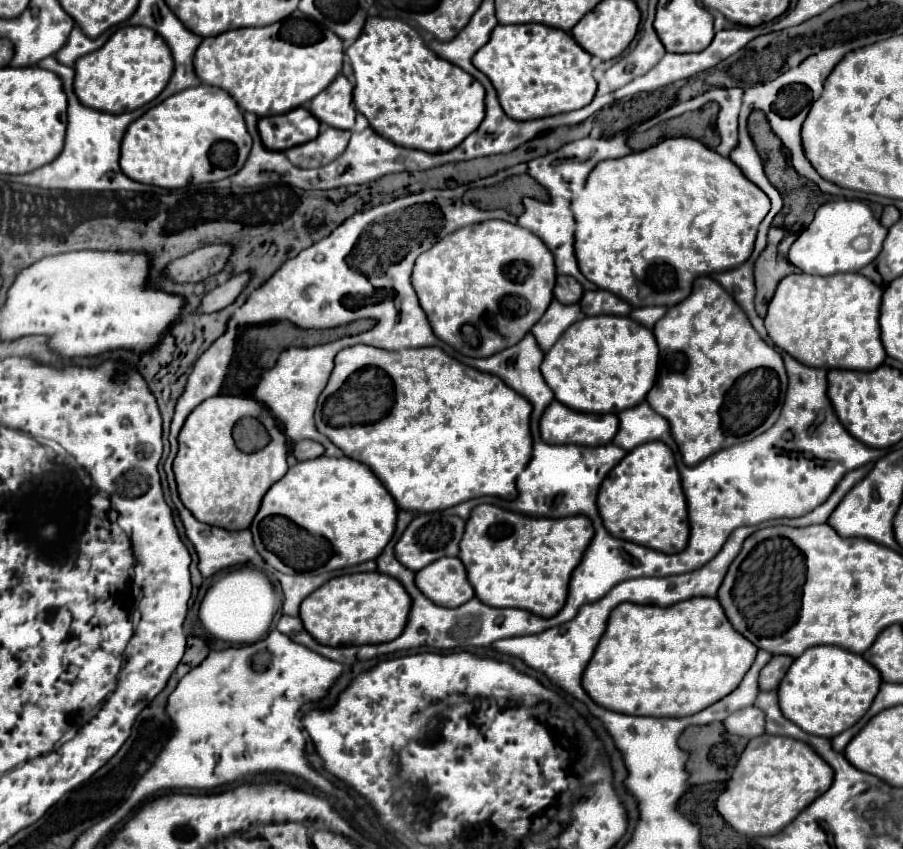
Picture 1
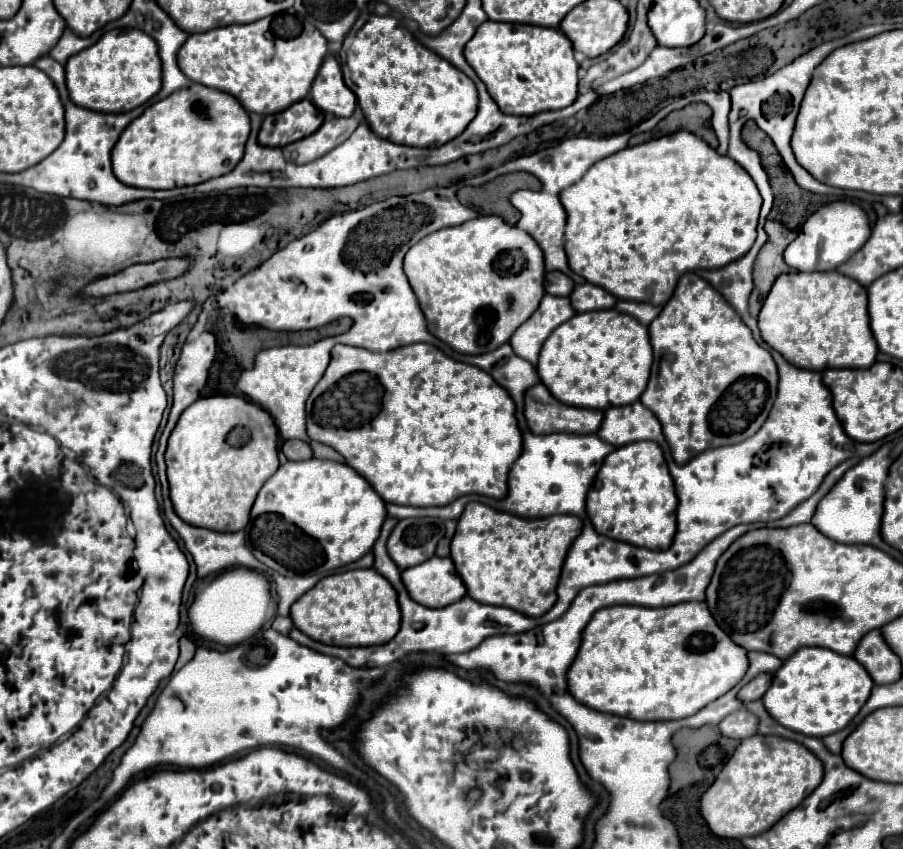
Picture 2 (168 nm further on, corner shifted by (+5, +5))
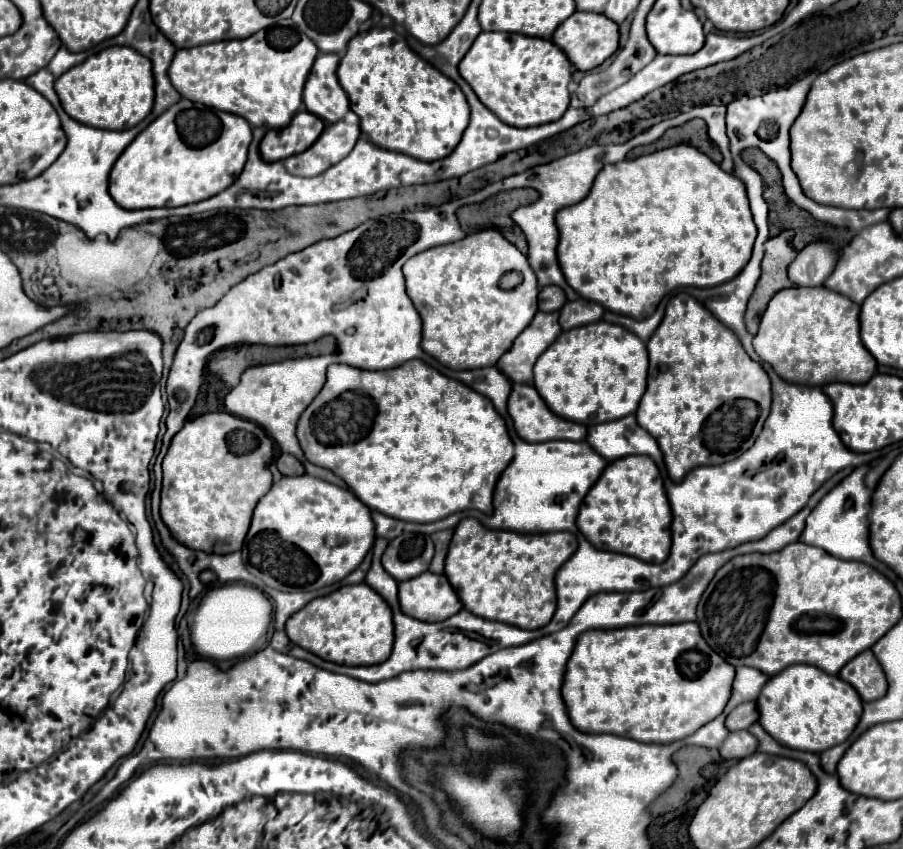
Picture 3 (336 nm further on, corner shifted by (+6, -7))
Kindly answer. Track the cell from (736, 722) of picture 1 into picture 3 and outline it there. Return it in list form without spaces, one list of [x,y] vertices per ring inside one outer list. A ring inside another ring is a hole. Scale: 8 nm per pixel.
[[[734,731],[720,747],[720,755],[724,759],[744,759],[750,753],[756,753],[758,741],[748,731]]]

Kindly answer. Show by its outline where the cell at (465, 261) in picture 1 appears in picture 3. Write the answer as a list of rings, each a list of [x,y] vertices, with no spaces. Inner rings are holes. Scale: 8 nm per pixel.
[[[482,229],[456,243],[432,247],[414,255],[404,265],[404,277],[408,297],[422,317],[422,349],[450,369],[480,369],[482,365],[496,365],[496,361],[512,347],[514,339],[526,329],[538,311],[540,289],[528,259],[496,229]],[[508,271],[522,273],[522,283],[510,291],[504,291],[498,281]]]

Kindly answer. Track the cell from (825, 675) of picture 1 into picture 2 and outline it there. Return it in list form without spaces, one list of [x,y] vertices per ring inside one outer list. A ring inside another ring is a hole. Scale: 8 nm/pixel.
[[[801,647],[775,671],[763,703],[769,715],[783,727],[821,739],[847,727],[869,699],[871,689],[873,681],[855,657],[845,657],[825,647]]]

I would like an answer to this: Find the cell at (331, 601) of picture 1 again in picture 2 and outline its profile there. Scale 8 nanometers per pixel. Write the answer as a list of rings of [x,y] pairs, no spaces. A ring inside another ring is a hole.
[[[353,569],[321,579],[291,607],[293,625],[315,641],[339,647],[369,647],[387,643],[401,625],[397,591],[375,569]]]

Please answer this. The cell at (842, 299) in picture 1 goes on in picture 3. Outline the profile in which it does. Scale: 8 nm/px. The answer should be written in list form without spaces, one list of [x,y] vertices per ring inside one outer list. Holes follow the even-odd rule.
[[[792,287],[782,289],[772,297],[768,309],[762,315],[760,329],[754,337],[754,351],[756,355],[770,363],[772,369],[784,377],[784,381],[822,387],[832,381],[848,381],[848,383],[864,383],[876,371],[876,359],[864,349],[860,341],[860,321],[858,321],[860,307],[848,297],[824,289],[824,287]]]

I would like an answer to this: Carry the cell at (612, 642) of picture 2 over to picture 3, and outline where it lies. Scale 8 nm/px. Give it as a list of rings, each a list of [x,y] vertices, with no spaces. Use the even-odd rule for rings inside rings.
[[[696,623],[680,625],[642,625],[614,631],[584,631],[574,645],[566,663],[562,699],[568,717],[578,731],[584,733],[612,733],[630,737],[640,743],[672,743],[684,739],[718,713],[730,699],[734,667],[714,653],[700,637]]]

